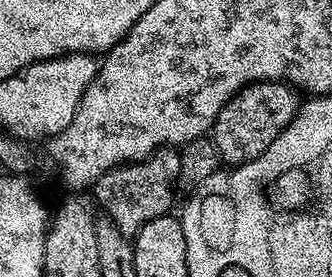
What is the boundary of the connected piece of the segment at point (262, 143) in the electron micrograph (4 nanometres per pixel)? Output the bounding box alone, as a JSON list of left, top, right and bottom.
[212,82,299,168]

